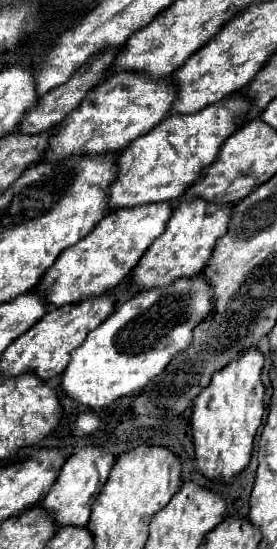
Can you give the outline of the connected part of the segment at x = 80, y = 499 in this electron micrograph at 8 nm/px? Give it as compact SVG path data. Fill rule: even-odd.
M84 446L82 450L78 450L74 456L70 456L66 460L66 464L60 470L58 480L54 482L54 486L50 488L48 496L42 502L44 508L52 510L58 526L68 526L68 524L86 526L88 524L90 508L92 508L96 496L100 494L102 486L106 484L108 472L114 466L114 462L116 462L116 458L100 446Z

